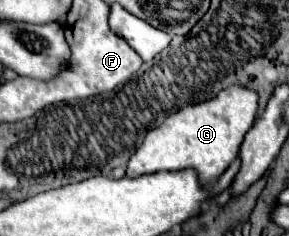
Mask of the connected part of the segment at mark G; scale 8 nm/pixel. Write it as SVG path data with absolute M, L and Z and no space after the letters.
M229 87L217 97L189 105L179 113L167 117L167 121L151 129L143 145L135 151L127 165L127 177L149 175L157 171L183 171L195 169L203 187L209 187L223 175L223 171L237 159L245 133L253 127L257 117L257 95L245 87Z

